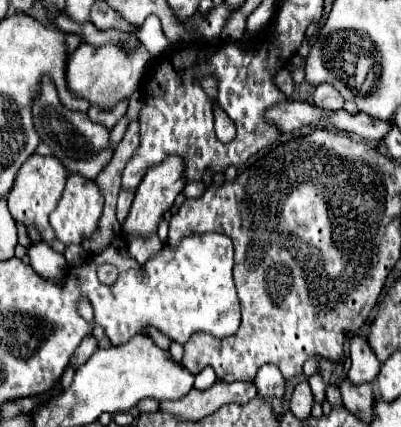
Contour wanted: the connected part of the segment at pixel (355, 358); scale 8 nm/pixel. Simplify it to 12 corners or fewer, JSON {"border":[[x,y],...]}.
{"border":[[348,336],[354,384],[374,382],[380,360],[368,338]]}

